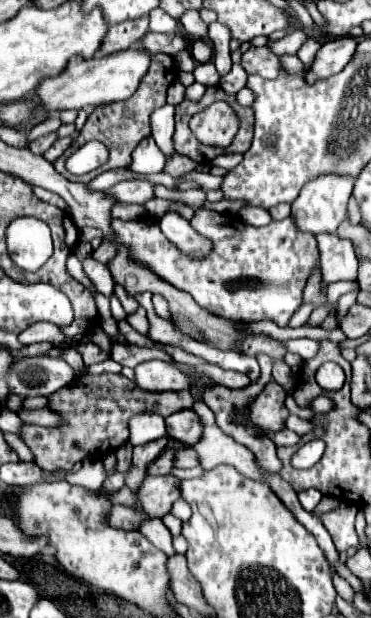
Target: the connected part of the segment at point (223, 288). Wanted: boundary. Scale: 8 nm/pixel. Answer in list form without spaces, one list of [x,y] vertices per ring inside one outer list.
[[[207,208],[195,210],[190,223],[213,244],[203,258],[193,258],[171,244],[159,230],[159,222],[151,216],[131,222],[113,220],[113,236],[103,238],[101,246],[93,250],[93,258],[109,268],[111,258],[125,246],[133,262],[147,266],[177,290],[191,294],[199,306],[215,316],[241,322],[273,320],[277,326],[287,326],[291,314],[301,306],[307,276],[315,266],[315,258],[319,258],[315,236],[301,232],[293,218],[255,228],[237,216],[233,222],[231,216]]]

